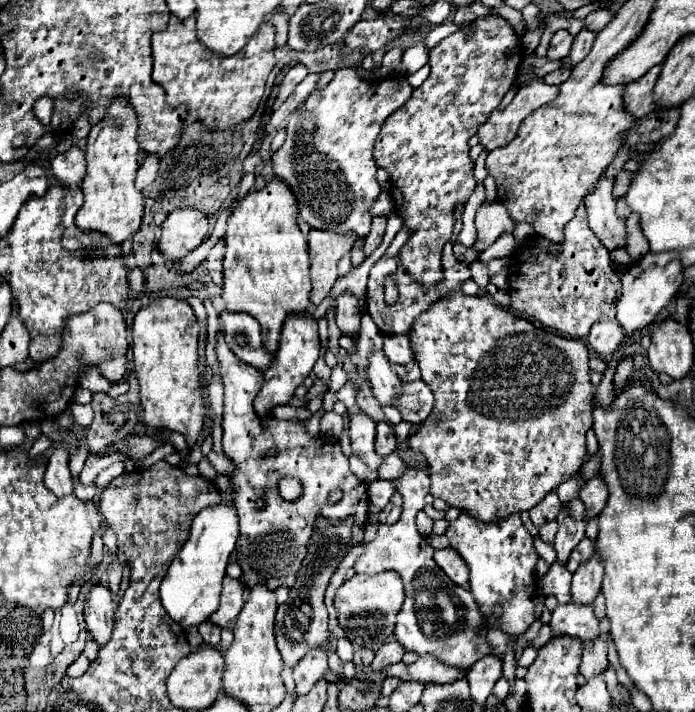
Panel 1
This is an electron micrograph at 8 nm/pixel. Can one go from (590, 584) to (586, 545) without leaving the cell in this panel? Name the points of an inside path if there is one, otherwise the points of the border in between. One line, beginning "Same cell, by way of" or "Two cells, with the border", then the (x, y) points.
Two cells, with the border (572, 575), (575, 574), (575, 572), (578, 571), (578, 569), (582, 567), (584, 563), (587, 563), (591, 559), (592, 555), (594, 555)

